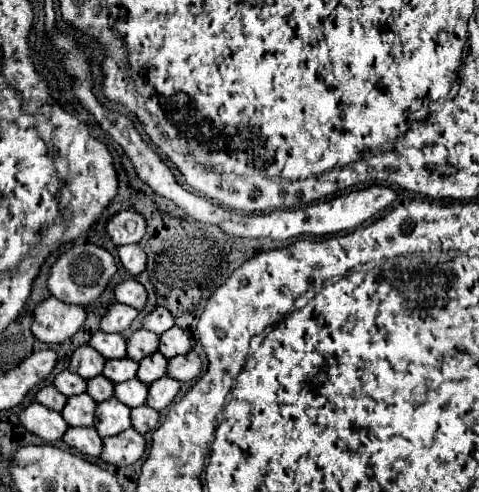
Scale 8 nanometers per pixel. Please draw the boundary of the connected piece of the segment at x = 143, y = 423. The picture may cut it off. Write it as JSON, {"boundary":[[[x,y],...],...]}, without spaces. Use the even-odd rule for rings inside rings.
{"boundary":[[[139,406],[131,410],[131,422],[133,428],[141,434],[147,434],[159,426],[159,412],[155,412],[149,406]]]}

